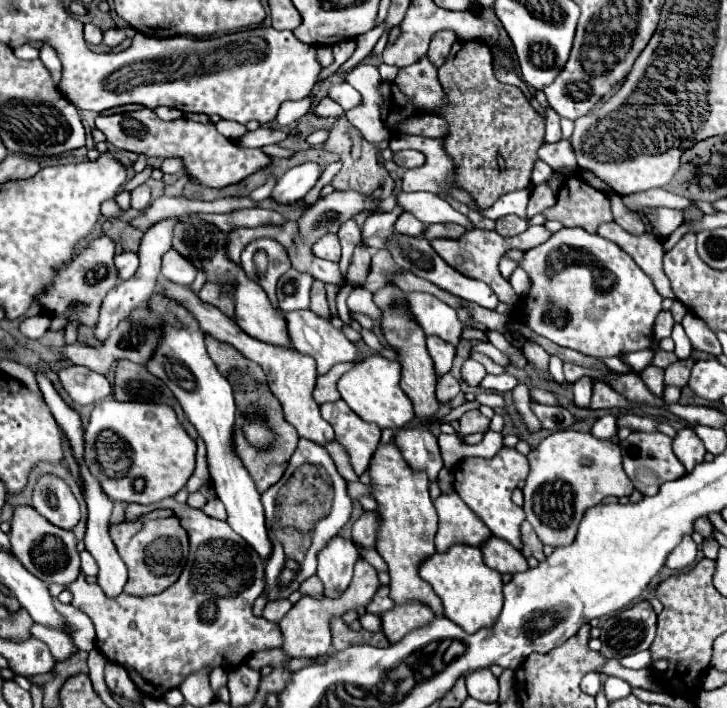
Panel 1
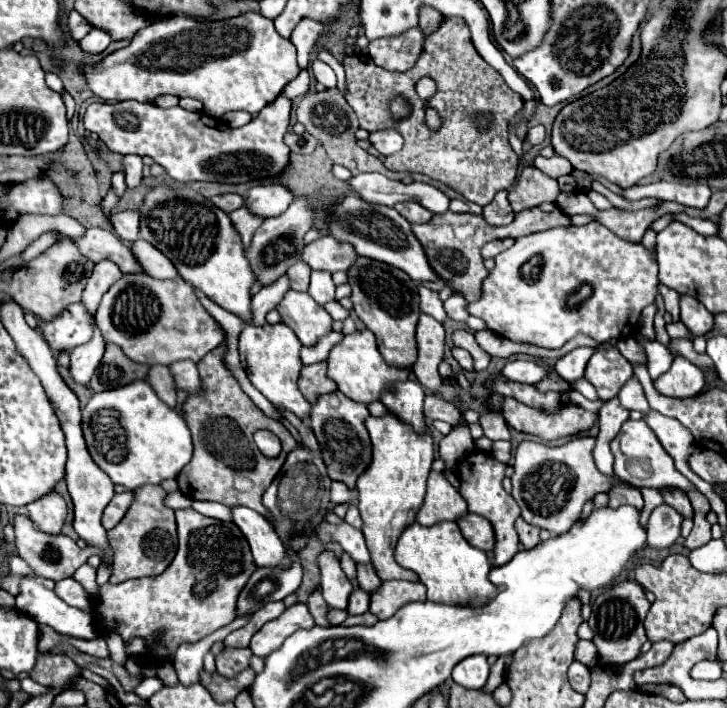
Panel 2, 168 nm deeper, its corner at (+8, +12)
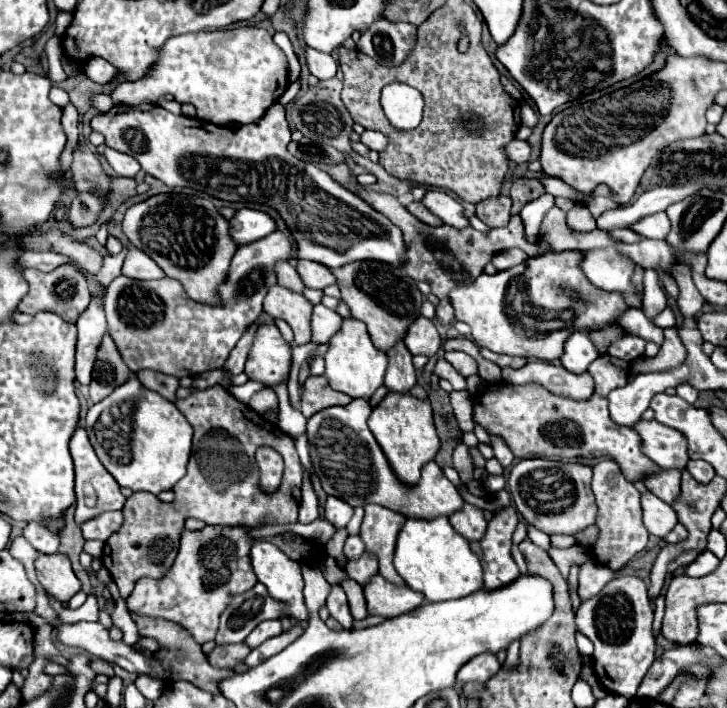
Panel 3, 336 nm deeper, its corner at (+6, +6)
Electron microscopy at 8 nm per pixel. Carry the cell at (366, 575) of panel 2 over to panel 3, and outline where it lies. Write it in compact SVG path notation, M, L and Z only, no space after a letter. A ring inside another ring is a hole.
M363 552L357 560L347 560L345 572L349 578L357 580L359 584L365 584L371 576L377 574L377 558L373 558L373 554Z

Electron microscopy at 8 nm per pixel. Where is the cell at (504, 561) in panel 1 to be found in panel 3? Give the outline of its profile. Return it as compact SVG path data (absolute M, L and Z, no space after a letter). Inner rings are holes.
M463 504L463 508L457 514L449 516L449 522L453 524L453 528L465 536L469 542L479 542L487 530L487 520L483 510L471 506L471 504Z

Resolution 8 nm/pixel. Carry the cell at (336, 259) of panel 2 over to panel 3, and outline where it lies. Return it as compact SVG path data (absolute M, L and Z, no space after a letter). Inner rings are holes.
M299 260L297 272L299 272L299 276L301 276L301 280L307 288L323 290L323 288L335 284L335 276L331 274L331 270L323 264L317 264L317 262L311 262L311 260Z

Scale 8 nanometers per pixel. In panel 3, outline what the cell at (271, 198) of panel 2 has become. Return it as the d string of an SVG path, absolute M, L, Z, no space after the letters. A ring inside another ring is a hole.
M243 208L229 220L229 234L237 246L251 244L255 240L261 240L269 236L275 230L275 222L259 210Z

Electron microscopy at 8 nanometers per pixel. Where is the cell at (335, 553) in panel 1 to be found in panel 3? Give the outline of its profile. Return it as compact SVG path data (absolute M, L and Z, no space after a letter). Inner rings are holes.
M339 584L331 586L331 592L327 596L327 602L325 606L329 608L331 616L343 626L343 628L349 628L351 630L351 624L353 624L353 616L349 612L349 602L347 602L347 596L343 592L343 588Z

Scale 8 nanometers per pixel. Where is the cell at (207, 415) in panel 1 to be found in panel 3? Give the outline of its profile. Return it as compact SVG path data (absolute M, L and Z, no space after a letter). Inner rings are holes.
M255 542L253 550L251 550L251 562L253 562L253 570L257 574L257 580L261 584L265 584L265 588L269 590L269 596L279 600L283 606L281 616L293 618L297 622L305 622L309 620L309 612L305 608L303 602L303 576L301 576L301 564L289 560L277 546L269 544L269 542Z

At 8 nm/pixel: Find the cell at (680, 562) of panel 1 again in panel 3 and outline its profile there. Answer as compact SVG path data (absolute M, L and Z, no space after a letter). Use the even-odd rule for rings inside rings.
M649 490L641 494L641 508L643 508L643 524L649 530L649 534L655 534L663 538L673 530L677 524L677 514L669 504L659 500Z

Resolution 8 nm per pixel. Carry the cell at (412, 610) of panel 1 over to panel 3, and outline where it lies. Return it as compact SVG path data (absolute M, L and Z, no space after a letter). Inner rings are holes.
M375 574L363 586L363 592L365 592L369 614L383 616L383 618L401 616L423 604L421 592L411 590L407 584L403 584L403 586L391 584L389 580L381 578L381 574Z

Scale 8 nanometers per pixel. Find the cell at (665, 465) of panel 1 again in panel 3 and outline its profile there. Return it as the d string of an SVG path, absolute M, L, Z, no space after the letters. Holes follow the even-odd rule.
M489 382L481 386L477 394L473 394L473 422L485 428L491 436L501 436L515 458L611 458L615 460L627 480L643 480L647 472L657 472L655 466L643 452L641 452L641 438L631 428L623 428L615 424L607 410L607 398L593 394L587 400L573 400L549 390L543 390L541 384L525 384L513 386L509 382Z

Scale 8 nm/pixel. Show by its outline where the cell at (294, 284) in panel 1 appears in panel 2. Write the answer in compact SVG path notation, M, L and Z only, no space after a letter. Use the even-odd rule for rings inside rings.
M287 274L279 276L273 284L269 286L263 286L263 290L259 290L255 296L253 296L253 324L263 324L265 322L265 314L269 310L273 310L285 296L285 292L289 290L289 280L287 280Z

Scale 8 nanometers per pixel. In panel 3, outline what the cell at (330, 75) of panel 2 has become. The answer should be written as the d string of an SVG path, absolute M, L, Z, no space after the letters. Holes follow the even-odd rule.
M307 46L305 56L307 56L309 72L311 72L313 76L317 76L319 80L327 80L327 78L333 78L333 76L335 76L335 72L337 72L337 62L333 60L331 54L325 54L325 52L319 52L319 50L313 50L313 48Z

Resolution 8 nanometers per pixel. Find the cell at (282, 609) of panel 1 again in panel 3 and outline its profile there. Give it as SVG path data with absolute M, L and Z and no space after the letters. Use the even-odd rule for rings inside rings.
M265 620L247 636L245 642L251 648L255 648L257 644L263 644L267 638L273 638L273 636L279 636L279 634L281 634L281 622L279 620Z

